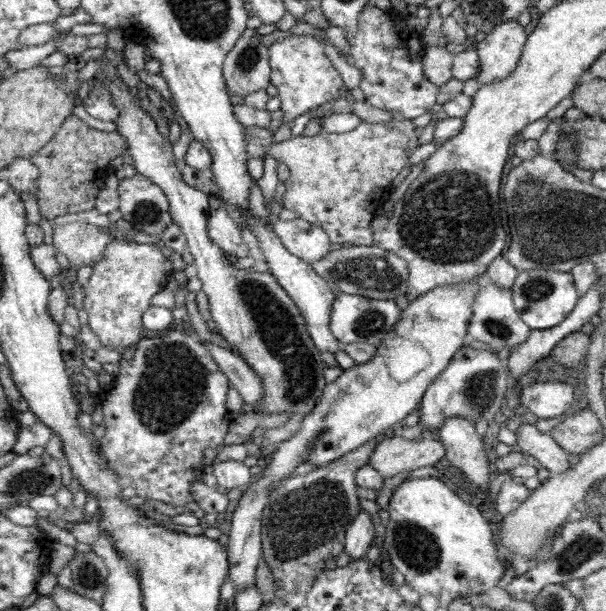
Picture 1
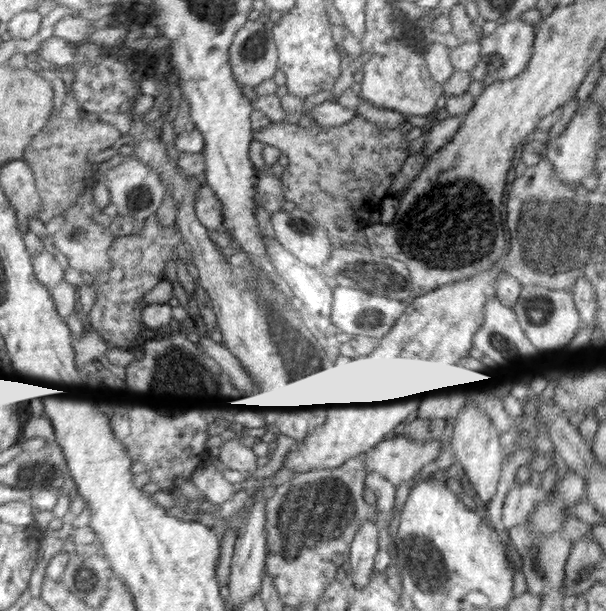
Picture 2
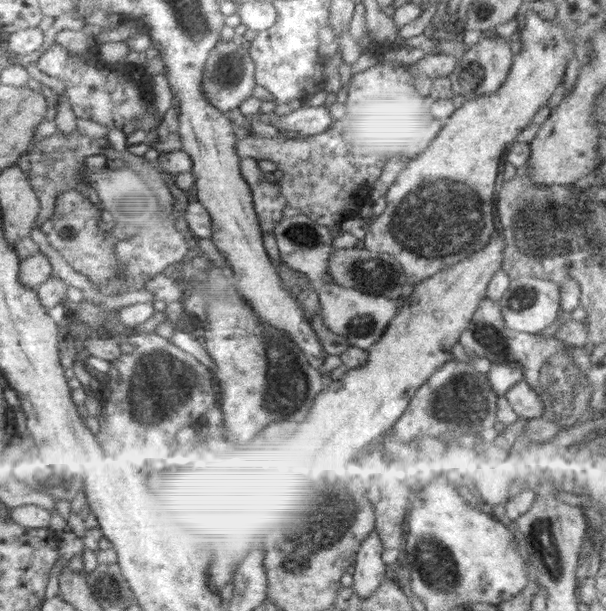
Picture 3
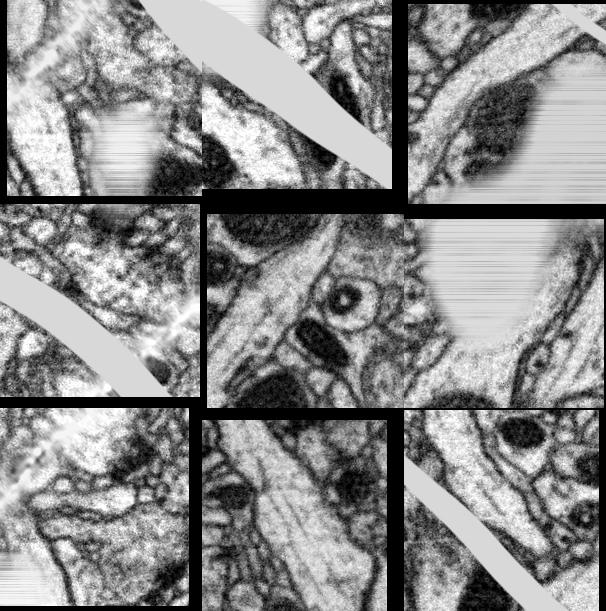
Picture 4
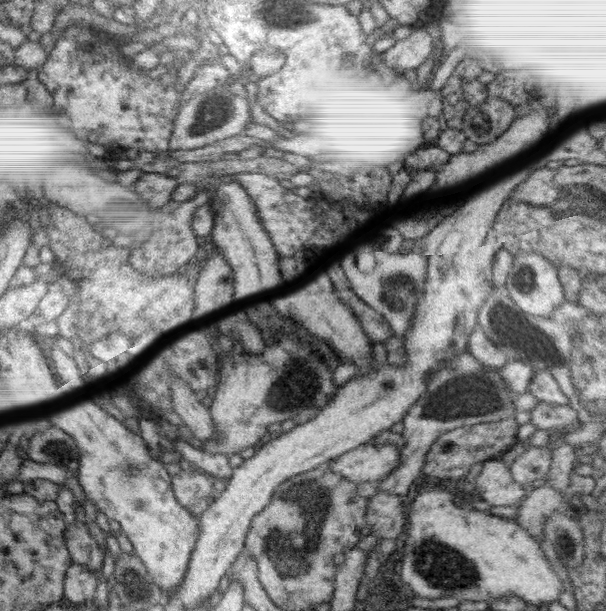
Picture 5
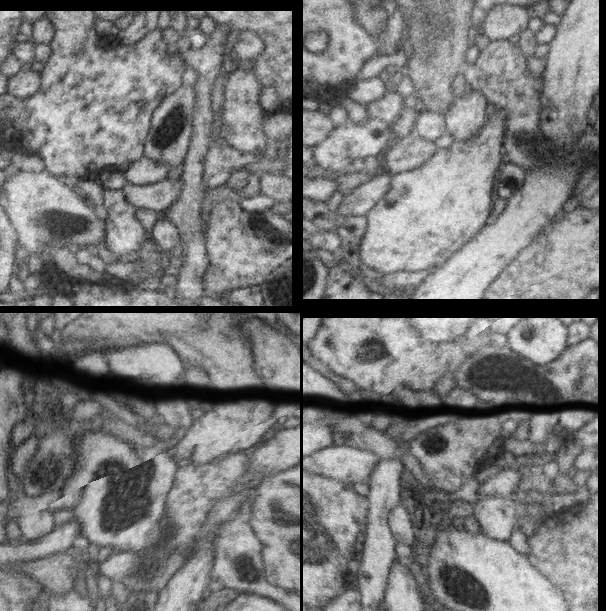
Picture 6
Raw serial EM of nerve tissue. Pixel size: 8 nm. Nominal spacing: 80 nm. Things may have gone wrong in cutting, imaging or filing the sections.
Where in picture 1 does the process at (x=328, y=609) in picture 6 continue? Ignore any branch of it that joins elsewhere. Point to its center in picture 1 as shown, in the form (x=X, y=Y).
(x=361, y=537)

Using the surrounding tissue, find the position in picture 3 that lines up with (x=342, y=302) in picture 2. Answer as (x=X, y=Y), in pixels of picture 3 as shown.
(x=333, y=307)

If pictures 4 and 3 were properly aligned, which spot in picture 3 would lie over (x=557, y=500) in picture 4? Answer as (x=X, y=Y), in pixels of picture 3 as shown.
(x=339, y=309)

